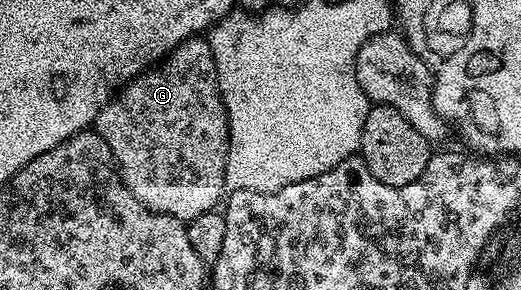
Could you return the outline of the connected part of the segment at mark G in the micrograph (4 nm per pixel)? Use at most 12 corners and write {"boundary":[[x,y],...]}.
{"boundary":[[203,35],[128,81],[94,131],[151,212],[226,192],[228,115]]}

